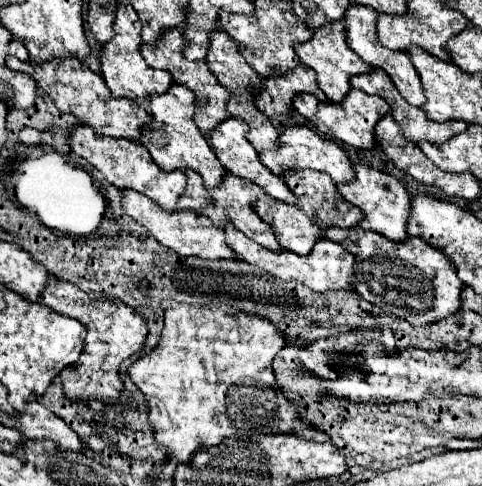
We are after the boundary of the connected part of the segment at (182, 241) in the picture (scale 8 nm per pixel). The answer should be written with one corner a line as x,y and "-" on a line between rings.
123,191
123,209
127,215
131,215
135,221
139,221
143,227
147,227
153,237
177,251
181,257
199,257
199,259
229,259
229,261
239,261
235,257
235,251
225,243
225,225
229,223
229,217
223,213
223,209
205,209
205,213
201,217
197,217
197,213
189,213
189,211
175,211
175,213
167,213
163,211
159,205
155,205
155,201
151,201
149,197
137,193
137,191

